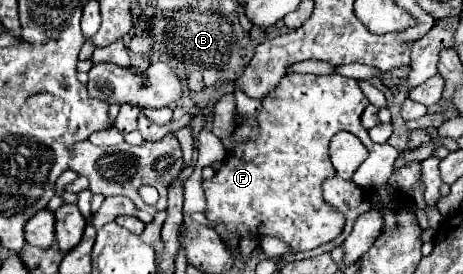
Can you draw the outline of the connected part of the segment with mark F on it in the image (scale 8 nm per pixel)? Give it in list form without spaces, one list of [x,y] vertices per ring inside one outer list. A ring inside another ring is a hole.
[[[286,74],[280,84],[266,94],[262,100],[262,108],[256,116],[258,122],[258,138],[248,142],[238,142],[234,148],[228,150],[222,166],[214,172],[210,180],[202,180],[206,210],[204,216],[210,220],[210,226],[222,236],[224,242],[242,240],[242,238],[260,238],[260,236],[276,236],[280,238],[292,254],[314,250],[336,236],[342,234],[346,218],[322,198],[322,182],[336,174],[330,156],[328,156],[328,142],[336,132],[348,130],[350,134],[358,136],[368,150],[368,158],[360,164],[354,172],[352,182],[360,188],[380,188],[388,182],[398,152],[390,144],[374,144],[368,138],[366,128],[360,122],[364,108],[370,104],[368,98],[362,94],[358,80],[346,78],[340,74]]]

